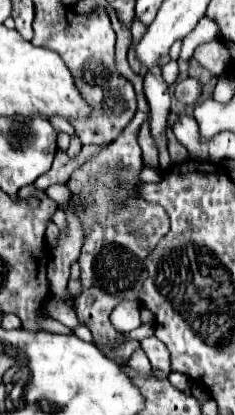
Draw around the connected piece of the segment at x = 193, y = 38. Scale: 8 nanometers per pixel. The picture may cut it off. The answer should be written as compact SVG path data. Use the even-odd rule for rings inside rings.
M205 16L205 18L201 18L201 22L195 26L195 30L183 40L181 58L183 58L183 60L189 60L199 44L213 42L213 40L219 40L219 26L217 26L215 20L211 20L211 18Z

